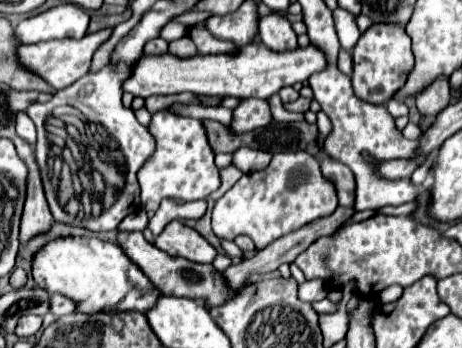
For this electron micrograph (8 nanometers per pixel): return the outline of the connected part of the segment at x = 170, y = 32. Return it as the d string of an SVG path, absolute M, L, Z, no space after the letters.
M168 23L168 25L164 25L164 29L160 29L160 37L166 41L174 41L184 35L186 35L186 25L182 25L182 23Z

